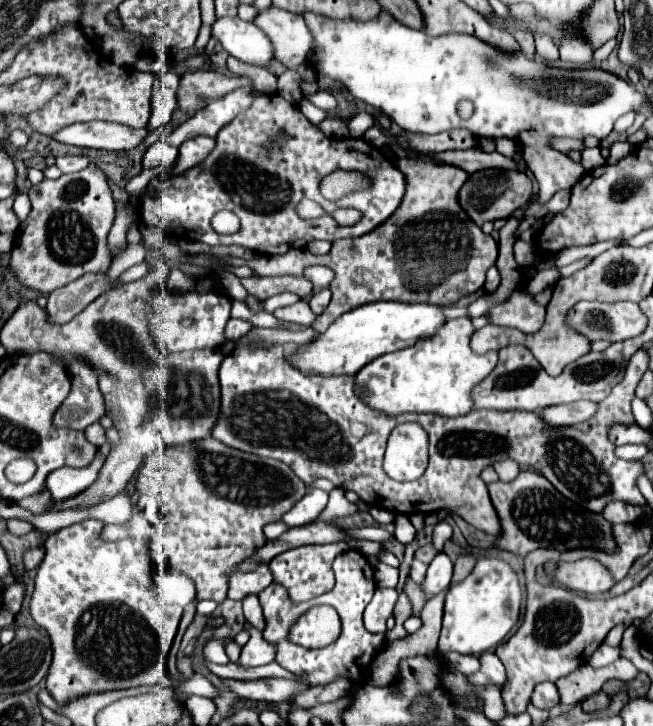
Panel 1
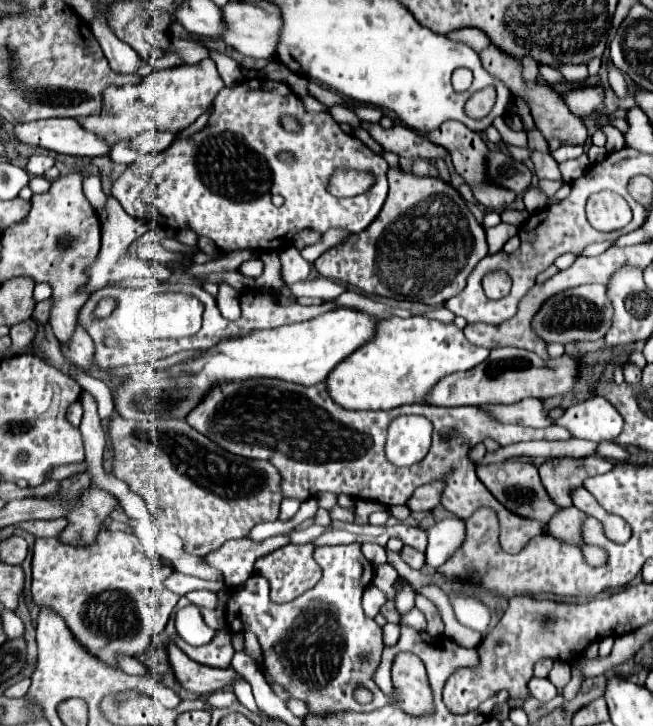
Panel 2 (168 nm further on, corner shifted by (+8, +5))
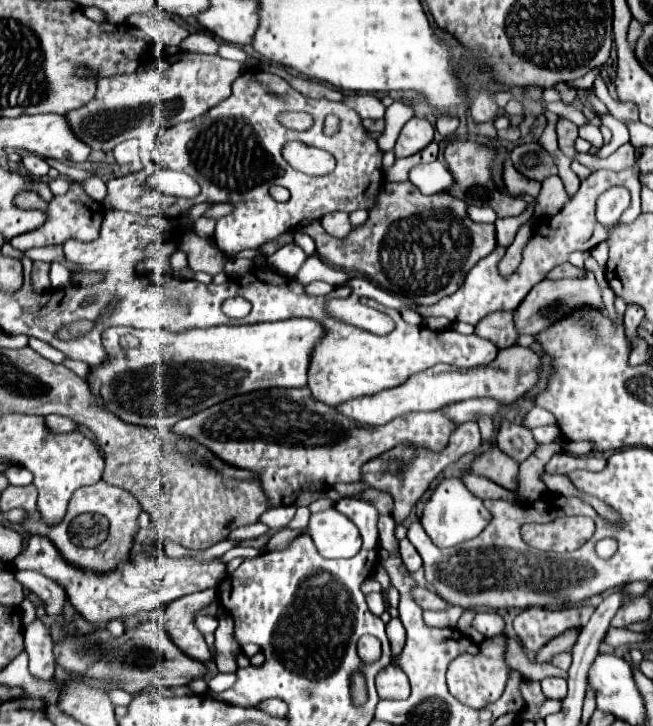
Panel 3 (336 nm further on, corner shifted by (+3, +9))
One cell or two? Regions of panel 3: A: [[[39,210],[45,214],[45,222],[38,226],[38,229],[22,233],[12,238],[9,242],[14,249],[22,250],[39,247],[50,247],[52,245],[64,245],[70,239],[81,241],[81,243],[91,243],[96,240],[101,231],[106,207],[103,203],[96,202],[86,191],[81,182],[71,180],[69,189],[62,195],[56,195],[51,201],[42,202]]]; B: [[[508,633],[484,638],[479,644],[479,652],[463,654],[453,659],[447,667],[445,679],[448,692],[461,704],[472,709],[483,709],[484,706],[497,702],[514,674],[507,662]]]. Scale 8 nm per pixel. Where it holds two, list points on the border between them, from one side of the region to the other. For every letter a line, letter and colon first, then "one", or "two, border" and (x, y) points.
A: one
B: one

